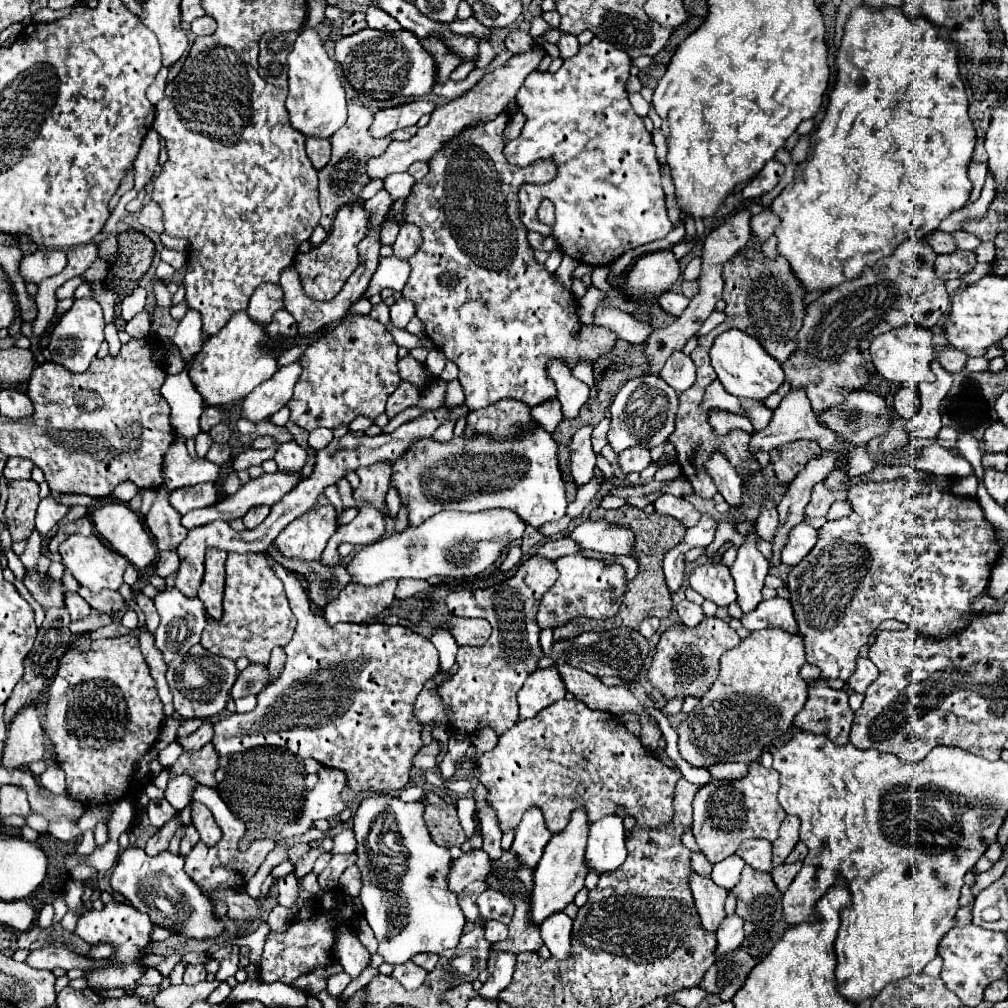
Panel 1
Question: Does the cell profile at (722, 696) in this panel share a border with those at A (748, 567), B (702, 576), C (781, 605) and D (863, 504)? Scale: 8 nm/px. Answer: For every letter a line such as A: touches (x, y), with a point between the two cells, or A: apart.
A: apart
B: apart
C: touches (777, 628)
D: touches (803, 646)

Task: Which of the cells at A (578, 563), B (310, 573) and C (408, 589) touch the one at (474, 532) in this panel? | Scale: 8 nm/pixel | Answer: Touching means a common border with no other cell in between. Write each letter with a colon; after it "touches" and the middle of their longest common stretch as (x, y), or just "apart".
A: apart
B: touches (348, 572)
C: touches (412, 578)

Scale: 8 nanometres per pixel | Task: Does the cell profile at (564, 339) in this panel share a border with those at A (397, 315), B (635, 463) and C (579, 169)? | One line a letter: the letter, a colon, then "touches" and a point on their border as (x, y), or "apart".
A: touches (412, 301)
B: apart
C: touches (531, 163)

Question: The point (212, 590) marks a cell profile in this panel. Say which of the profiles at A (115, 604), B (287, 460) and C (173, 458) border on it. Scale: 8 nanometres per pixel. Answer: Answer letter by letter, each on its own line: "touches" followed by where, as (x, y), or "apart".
A: apart
B: apart
C: apart

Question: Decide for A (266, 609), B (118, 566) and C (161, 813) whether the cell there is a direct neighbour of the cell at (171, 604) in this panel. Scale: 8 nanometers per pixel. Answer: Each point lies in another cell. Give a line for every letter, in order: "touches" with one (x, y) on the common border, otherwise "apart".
A: touches (202, 630)
B: apart
C: apart

